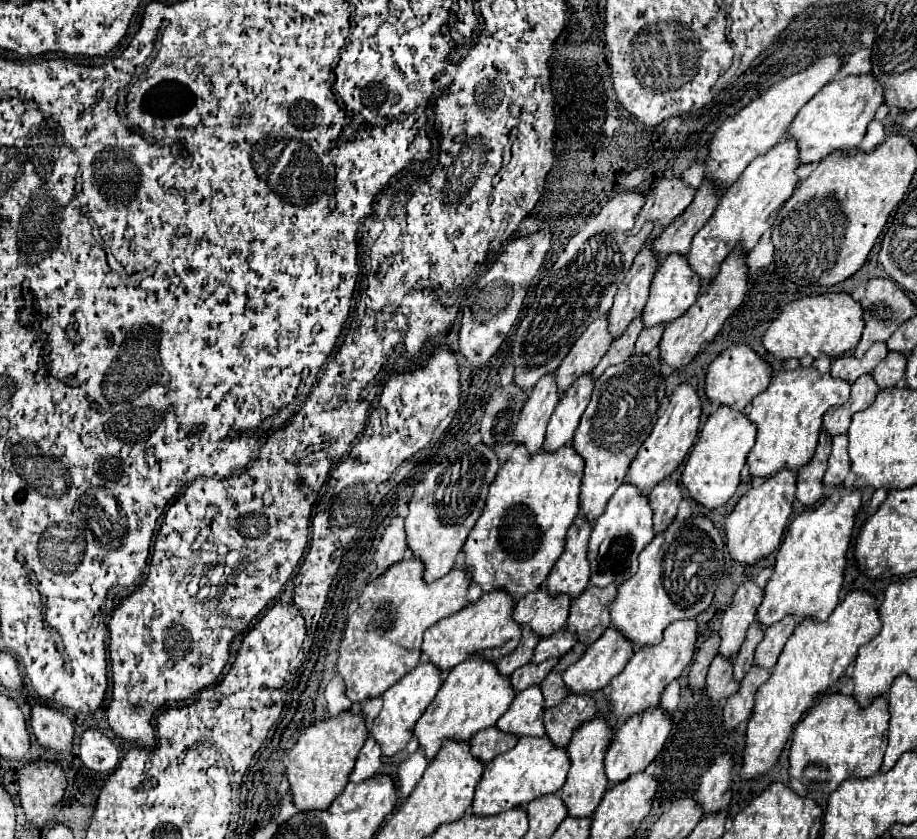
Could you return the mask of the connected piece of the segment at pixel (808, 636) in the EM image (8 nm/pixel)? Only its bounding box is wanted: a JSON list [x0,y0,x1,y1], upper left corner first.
[740,589,880,779]

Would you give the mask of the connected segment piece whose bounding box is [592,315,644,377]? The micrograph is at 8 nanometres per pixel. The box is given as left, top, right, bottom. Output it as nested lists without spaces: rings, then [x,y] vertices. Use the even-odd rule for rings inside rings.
[[[638,315],[638,317],[628,325],[626,333],[622,333],[622,337],[614,339],[612,347],[610,347],[608,353],[600,359],[600,363],[594,367],[592,375],[594,375],[594,377],[600,377],[606,367],[626,361],[626,359],[634,353],[634,343],[636,343],[636,339],[638,339],[638,335],[640,335],[642,329],[644,329],[644,325],[642,325],[642,315]]]

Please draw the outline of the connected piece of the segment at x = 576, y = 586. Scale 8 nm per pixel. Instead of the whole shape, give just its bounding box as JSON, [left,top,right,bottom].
[546,517,592,597]

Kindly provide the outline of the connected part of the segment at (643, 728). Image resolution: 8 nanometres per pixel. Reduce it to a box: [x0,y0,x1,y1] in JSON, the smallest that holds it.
[606,707,672,783]

